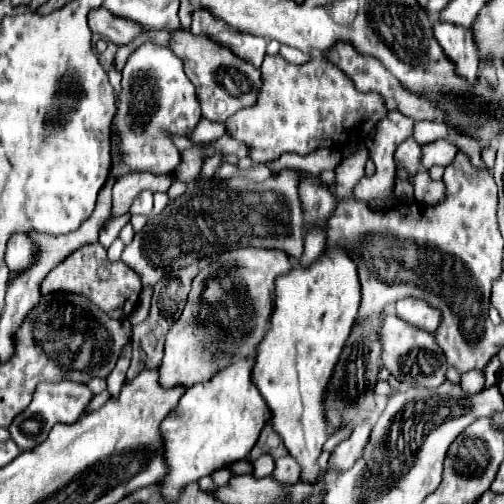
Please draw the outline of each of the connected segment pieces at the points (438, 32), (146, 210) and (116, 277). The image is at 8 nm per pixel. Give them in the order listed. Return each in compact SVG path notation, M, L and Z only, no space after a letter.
M434 22L434 36L438 38L440 46L444 48L446 56L456 62L456 68L462 76L466 76L470 82L478 76L478 46L474 44L474 36L470 28L446 24L446 22Z
M140 192L130 208L130 214L150 214L150 212L152 212L152 192Z
M100 242L86 244L74 250L62 264L58 264L42 282L42 294L48 292L74 292L92 300L102 312L110 316L128 316L138 304L142 284L134 270L130 270L124 262L110 262L106 249Z

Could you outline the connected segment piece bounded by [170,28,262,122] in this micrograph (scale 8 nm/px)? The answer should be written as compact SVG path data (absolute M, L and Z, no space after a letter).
M188 28L170 32L170 50L182 60L184 72L196 86L196 96L202 106L202 116L214 122L226 122L236 110L256 104L262 88L262 72L250 62L238 58L226 46L214 42L208 36L196 36Z

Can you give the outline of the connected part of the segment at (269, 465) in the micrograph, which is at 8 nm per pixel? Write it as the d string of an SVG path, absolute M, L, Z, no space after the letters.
M260 456L258 460L252 460L252 466L254 466L254 476L256 476L256 478L272 476L274 458L272 458L272 456Z

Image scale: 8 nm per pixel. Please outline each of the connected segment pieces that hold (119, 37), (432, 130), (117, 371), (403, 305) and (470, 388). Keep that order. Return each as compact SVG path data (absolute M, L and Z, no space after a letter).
M104 6L94 10L94 12L90 12L88 24L90 24L90 30L94 34L100 34L102 38L108 38L116 46L130 44L138 34L144 32L142 24L136 24L136 22L126 20L126 18L112 16Z
M422 120L414 126L414 140L418 144L434 142L438 138L448 138L448 126L440 120Z
M128 342L128 344L124 346L124 350L122 350L120 360L116 362L116 368L114 368L114 370L110 372L110 376L108 376L108 390L110 390L112 396L118 396L120 388L122 388L122 384L124 384L124 376L126 376L126 370L128 370L128 366L130 366L130 358L132 358L132 344Z
M406 296L396 302L396 314L402 320L406 320L410 326L416 326L426 332L436 332L436 328L440 324L438 310L432 308L430 304L426 304L424 300L412 298L412 296Z
M470 370L461 375L461 385L464 396L473 396L485 386L484 371Z

